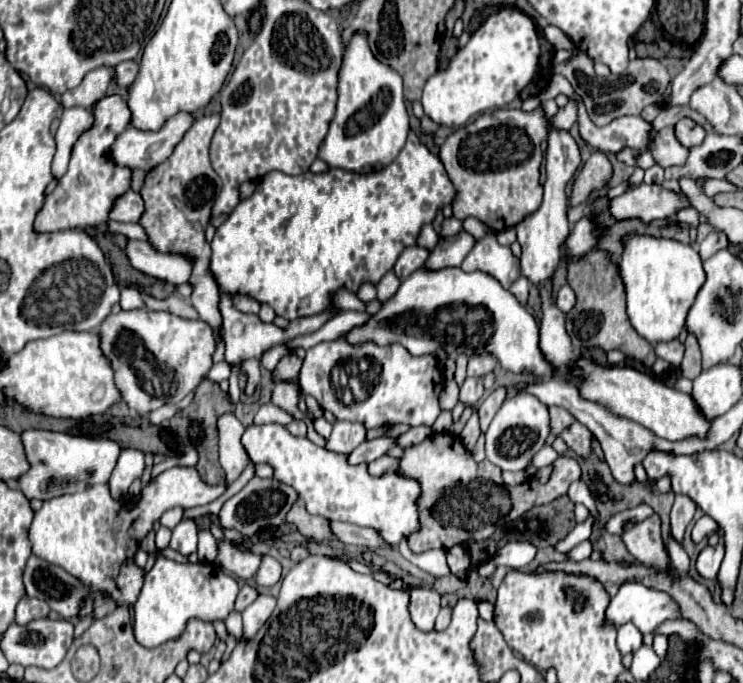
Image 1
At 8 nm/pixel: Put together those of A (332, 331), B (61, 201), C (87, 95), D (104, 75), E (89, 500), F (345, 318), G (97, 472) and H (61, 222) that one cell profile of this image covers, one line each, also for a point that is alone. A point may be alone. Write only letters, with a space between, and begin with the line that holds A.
A F
B H
C D
E
G

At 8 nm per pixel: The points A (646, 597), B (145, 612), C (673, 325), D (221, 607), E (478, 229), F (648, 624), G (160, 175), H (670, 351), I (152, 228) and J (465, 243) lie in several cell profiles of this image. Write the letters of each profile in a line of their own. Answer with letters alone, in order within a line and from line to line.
A F
B D
C
E
G I
H
J

